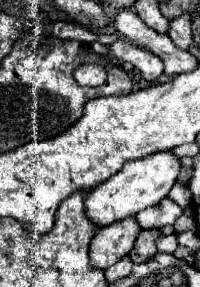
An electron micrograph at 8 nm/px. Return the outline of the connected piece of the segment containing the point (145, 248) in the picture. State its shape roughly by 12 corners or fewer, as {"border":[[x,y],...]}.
{"border":[[140,232],[130,260],[148,262],[156,254],[160,232]]}

